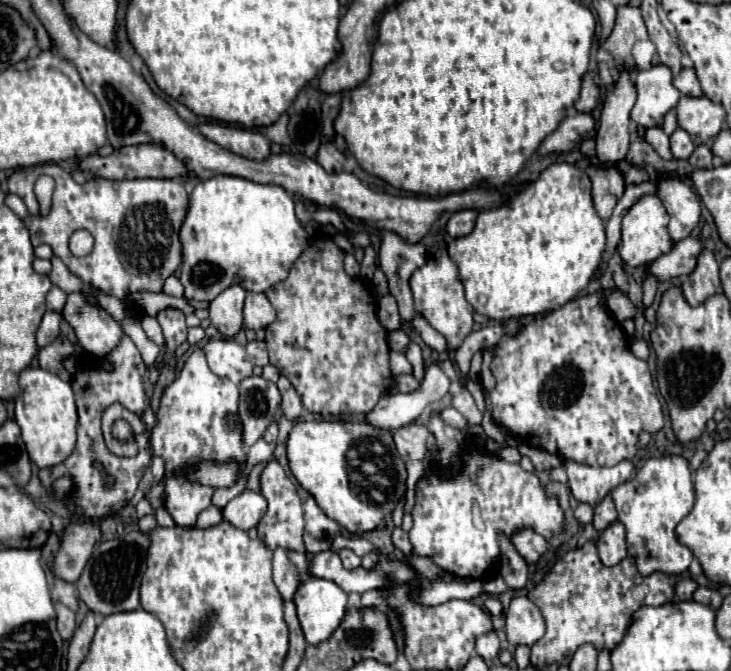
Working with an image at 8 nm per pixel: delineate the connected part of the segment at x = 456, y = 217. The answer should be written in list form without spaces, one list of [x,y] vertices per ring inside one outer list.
[[[460,210],[460,212],[452,214],[450,220],[448,220],[448,224],[446,224],[446,232],[452,238],[470,234],[472,232],[472,226],[476,222],[476,216],[478,216],[478,210]]]

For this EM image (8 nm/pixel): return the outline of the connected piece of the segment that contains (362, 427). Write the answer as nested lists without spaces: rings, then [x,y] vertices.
[[[312,420],[312,422],[296,422],[288,434],[286,442],[288,464],[298,480],[298,484],[314,496],[318,506],[336,520],[344,530],[352,534],[364,534],[382,524],[382,518],[388,516],[398,500],[406,492],[406,466],[400,458],[392,432],[384,428],[376,428],[366,420],[360,422],[338,422],[338,420]]]

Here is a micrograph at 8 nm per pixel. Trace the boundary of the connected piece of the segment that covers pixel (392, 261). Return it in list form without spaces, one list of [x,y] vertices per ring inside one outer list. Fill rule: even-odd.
[[[386,232],[382,238],[380,246],[380,268],[384,270],[388,284],[390,284],[390,294],[396,298],[400,316],[404,322],[412,322],[418,312],[414,310],[414,298],[408,286],[408,278],[412,276],[414,270],[426,264],[426,246],[424,244],[406,244],[398,234]]]

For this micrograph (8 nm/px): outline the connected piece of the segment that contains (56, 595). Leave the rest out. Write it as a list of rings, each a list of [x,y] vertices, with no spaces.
[[[56,580],[56,582],[54,582],[52,600],[60,600],[60,602],[64,602],[68,608],[72,608],[72,610],[78,608],[78,598],[76,598],[74,584],[68,584],[68,582],[64,582],[64,580]]]

